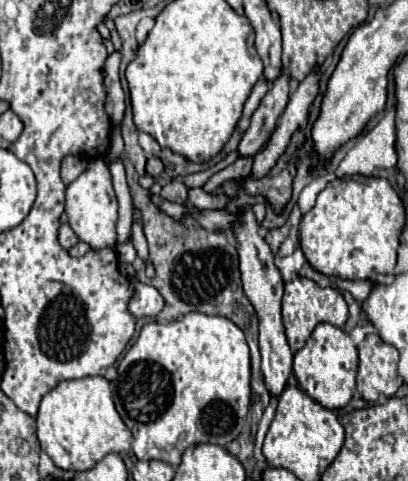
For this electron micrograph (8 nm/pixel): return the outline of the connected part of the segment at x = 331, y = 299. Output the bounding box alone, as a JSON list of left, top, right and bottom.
[282,276,348,352]

